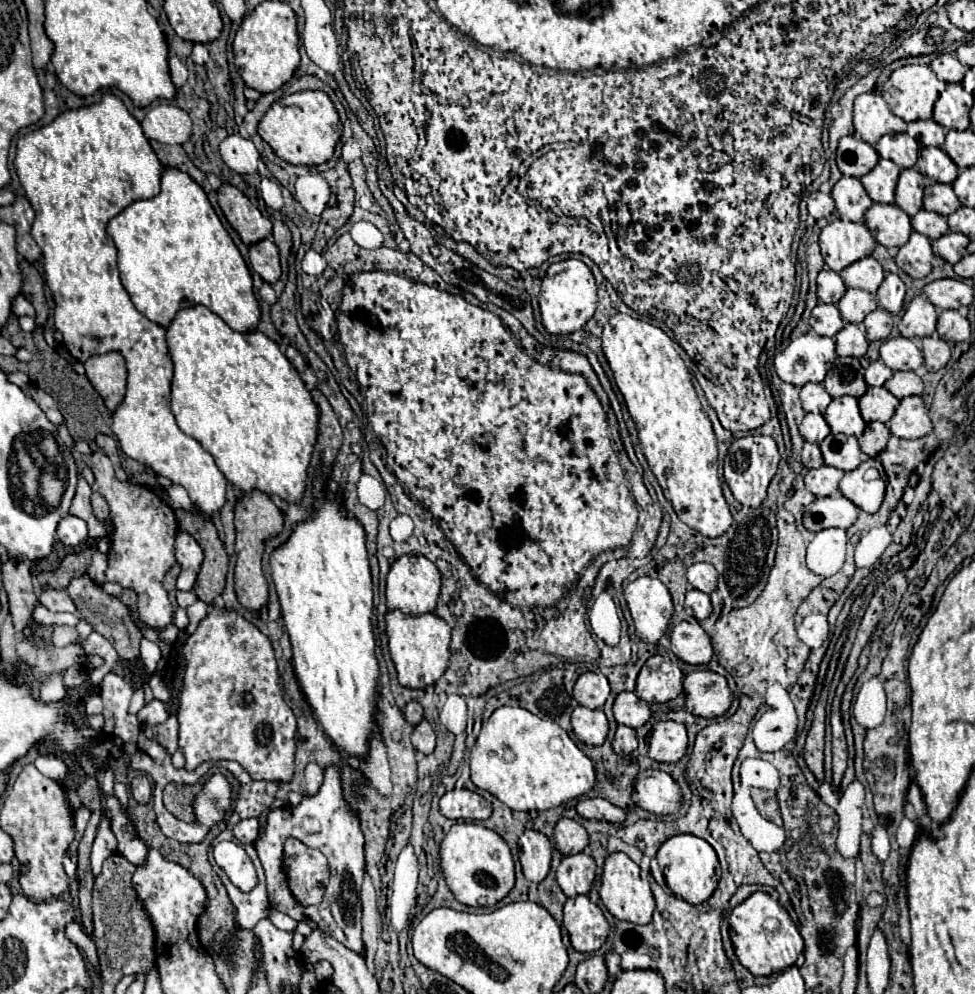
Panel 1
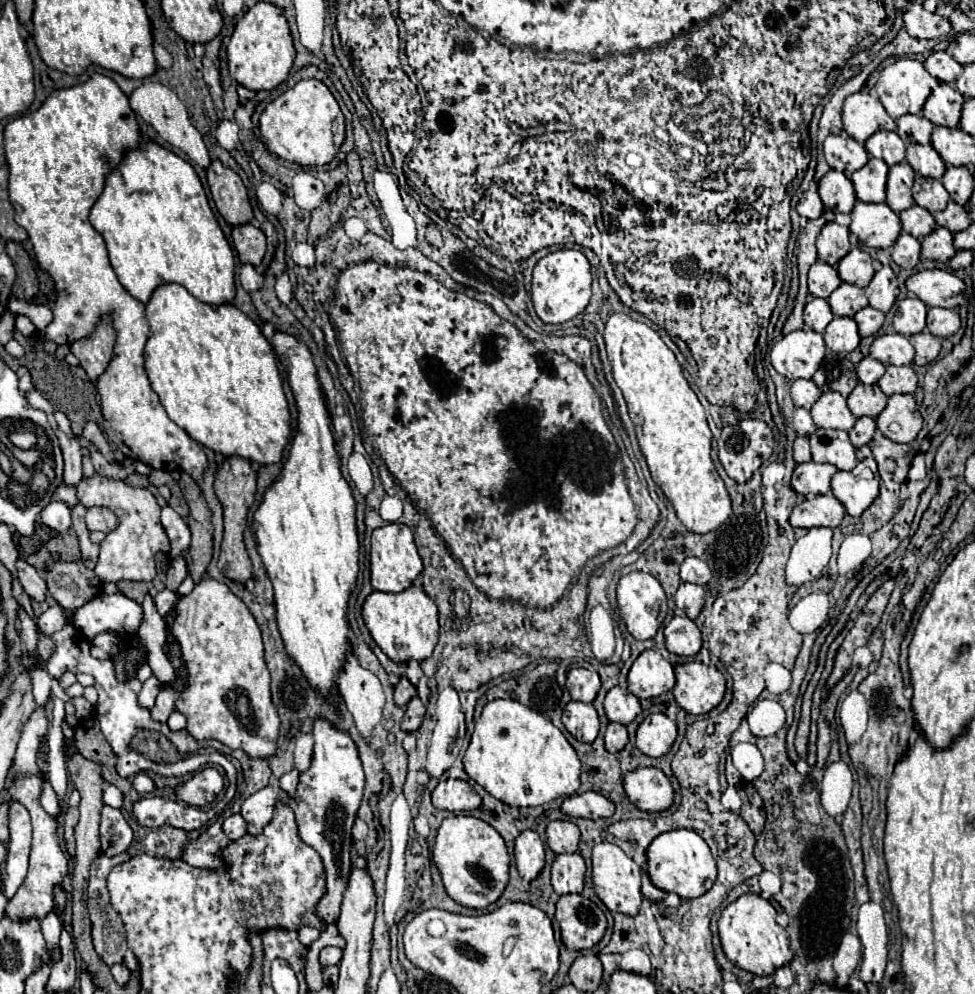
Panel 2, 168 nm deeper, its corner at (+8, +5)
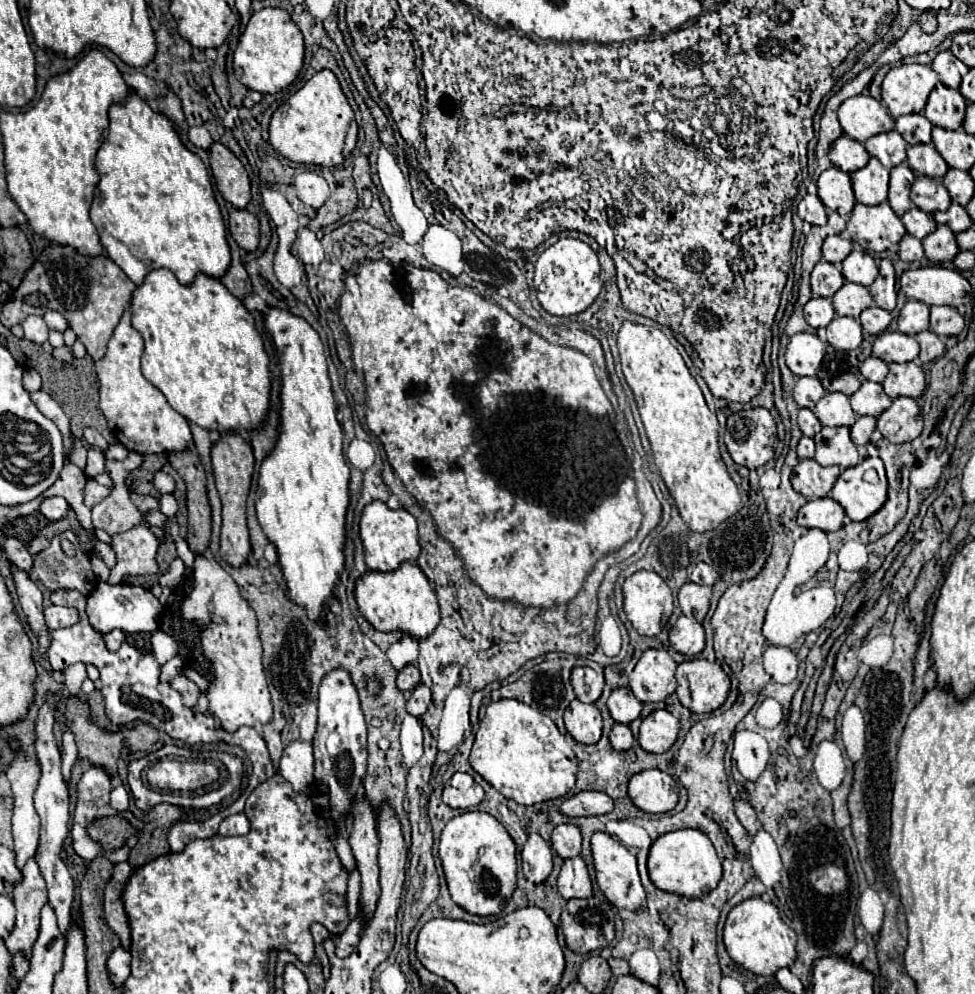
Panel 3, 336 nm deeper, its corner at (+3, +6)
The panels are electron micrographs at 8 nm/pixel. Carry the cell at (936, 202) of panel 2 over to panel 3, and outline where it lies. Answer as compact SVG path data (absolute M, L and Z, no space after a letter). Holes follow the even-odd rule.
M918 176L914 180L910 198L920 210L928 214L934 214L936 210L946 210L950 206L948 190L944 188L940 180L930 178L930 176Z

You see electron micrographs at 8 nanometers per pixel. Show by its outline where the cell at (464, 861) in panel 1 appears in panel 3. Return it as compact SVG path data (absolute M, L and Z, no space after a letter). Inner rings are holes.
M464 812L452 818L440 836L440 860L452 900L470 914L502 912L516 888L516 844L506 828L486 812Z

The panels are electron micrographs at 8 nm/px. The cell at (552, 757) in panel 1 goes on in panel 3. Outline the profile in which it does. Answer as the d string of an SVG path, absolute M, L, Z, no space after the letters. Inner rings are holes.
M508 698L486 708L486 718L480 722L470 752L470 764L492 788L522 806L566 796L574 788L578 774L578 758L556 724L528 704Z

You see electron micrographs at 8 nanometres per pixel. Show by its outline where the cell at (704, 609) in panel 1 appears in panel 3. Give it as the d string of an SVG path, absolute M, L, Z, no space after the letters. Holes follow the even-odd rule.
M686 582L678 592L678 602L684 616L694 616L698 622L702 622L710 606L710 596L712 596L710 586Z

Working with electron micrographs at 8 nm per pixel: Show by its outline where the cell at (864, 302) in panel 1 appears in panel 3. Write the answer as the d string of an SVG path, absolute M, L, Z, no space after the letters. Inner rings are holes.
M844 282L844 286L832 296L834 310L840 316L852 316L852 318L858 318L862 310L872 306L872 302L874 300L868 288L860 284L852 284L852 282Z

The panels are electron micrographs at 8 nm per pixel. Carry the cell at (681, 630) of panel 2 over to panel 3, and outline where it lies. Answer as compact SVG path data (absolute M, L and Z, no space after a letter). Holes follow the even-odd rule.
M680 616L670 630L670 646L684 654L696 656L704 650L704 628L700 622L688 616Z

